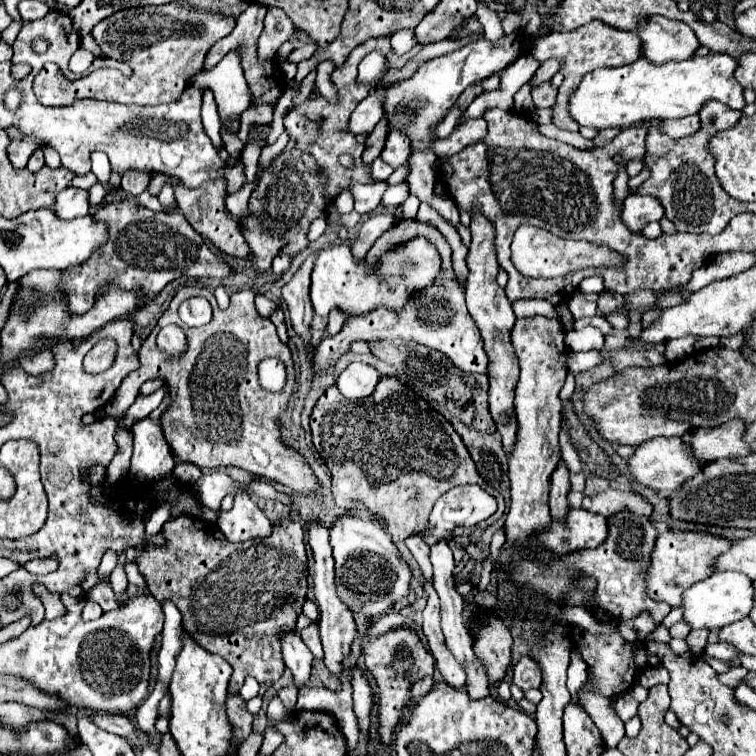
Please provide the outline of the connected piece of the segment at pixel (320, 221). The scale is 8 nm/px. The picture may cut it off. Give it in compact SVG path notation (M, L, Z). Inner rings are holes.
M324 214L313 221L309 228L307 238L310 242L317 240L325 232L326 228L326 215Z

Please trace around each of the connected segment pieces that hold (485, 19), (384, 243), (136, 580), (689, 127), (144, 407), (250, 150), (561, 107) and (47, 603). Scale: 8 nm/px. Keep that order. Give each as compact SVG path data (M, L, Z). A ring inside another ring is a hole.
M477 2L477 4L479 4L477 6L477 18L479 18L479 22L481 22L483 30L485 30L485 38L489 42L497 42L499 38L505 36L503 28L501 28L499 14L493 12L493 10L489 10L489 6L485 6L483 2Z
M401 218L401 220L397 220L397 226L393 226L393 230L387 230L385 234L381 234L381 238L377 238L377 244L371 246L371 250L367 254L367 258L369 258L367 262L373 264L375 260L379 260L379 256L389 246L399 244L399 242L405 242L405 240L413 238L415 234L427 236L439 248L439 254L441 254L441 274L437 276L435 284L431 288L419 292L419 294L413 294L413 298L407 302L407 306L401 312L391 312L391 310L379 308L379 310L367 312L367 314L363 314L359 318L349 318L343 324L343 328L341 328L339 334L335 334L333 338L325 338L315 348L315 358L313 358L315 378L321 376L329 366L335 366L335 362L345 352L349 352L349 348L351 348L353 342L357 342L357 340L365 340L365 342L371 342L371 340L395 340L395 338L415 340L419 344L425 344L425 346L433 348L433 350L439 350L439 352L447 354L453 360L453 364L457 368L465 370L465 372L487 374L489 356L485 354L485 348L483 348L483 342L481 342L481 334L479 334L473 318L467 312L465 292L457 284L455 272L451 268L451 248L447 244L445 236L433 224L419 222L415 218Z
M135 560L133 562L125 562L125 572L127 572L127 578L129 578L129 582L131 584L135 584L135 586L141 586L141 588L145 588L147 584L145 584L145 578L139 574L139 570L137 570L137 564L135 564Z
M685 116L679 120L663 120L665 132L669 132L673 138L689 136L699 130L699 116Z
M160 388L157 392L153 392L151 396L139 396L137 400L135 400L135 404L127 410L127 414L125 414L125 424L127 424L127 428L131 428L131 424L133 422L137 422L137 420L141 420L141 418L147 418L149 416L149 412L151 410L155 410L161 402L163 402L163 398L165 398L165 389Z
M257 140L249 141L243 150L243 162L247 164L245 166L245 176L247 176L247 182L251 182L253 178L255 178L255 172L257 172L257 163L259 156L261 154L261 145L260 142Z
M589 22L571 32L551 32L547 36L539 38L533 44L531 52L535 58L541 58L541 60L559 58L563 62L559 72L565 76L565 80L559 86L557 104L553 106L553 116L555 116L555 124L559 128L577 132L579 130L577 122L573 122L573 118L569 118L569 94L573 94L573 90L577 90L577 86L581 84L581 78L585 74L589 74L597 68L617 68L617 66L635 62L641 56L641 40L637 34L629 34L627 30L613 30L613 26L605 26L605 22Z
M33 584L33 592L39 600L43 600L43 606L45 606L45 616L49 620L53 618L59 618L65 614L65 606L61 604L61 598L57 594L51 594L49 590L45 590L41 584Z

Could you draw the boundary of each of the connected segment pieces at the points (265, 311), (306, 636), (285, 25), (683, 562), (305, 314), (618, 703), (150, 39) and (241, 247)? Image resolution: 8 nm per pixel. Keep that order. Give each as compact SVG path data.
M257 294L257 298L255 298L255 306L257 306L257 312L259 312L261 316L271 316L271 314L279 308L277 302L269 300L269 298L263 296L263 294Z
M311 622L307 628L303 628L301 638L309 646L309 650L313 652L315 658L323 658L323 648L321 648L321 636L319 636L319 630L317 630L317 622Z
M267 8L267 16L265 16L265 28L257 40L257 56L261 60L271 60L277 52L277 48L291 38L291 34L295 32L293 22L289 20L289 16L283 10L277 8Z
M667 530L659 534L657 544L651 552L651 566L647 570L647 594L655 601L669 602L671 607L681 606L681 594L689 586L699 580L715 574L715 564L721 552L729 550L733 540L713 536L707 532L691 532L691 530Z
M311 254L297 274L283 286L283 300L289 306L289 318L305 342L309 342L309 324L313 318L313 306L309 302L309 274L313 272L313 262L317 260L317 254Z
M623 694L621 698L615 700L615 710L617 710L617 714L619 714L619 718L621 718L623 722L631 720L631 718L637 714L637 706L639 706L639 702L633 700L631 694Z
M161 4L161 6L143 6L143 8L129 8L129 10L115 12L115 14L111 14L111 18L105 18L103 22L99 22L91 30L91 36L97 42L97 46L101 48L103 56L127 62L133 68L133 76L129 78L129 81L125 81L125 76L115 68L99 68L99 70L79 78L79 80L69 80L69 78L65 78L65 74L61 74L61 70L57 70L57 66L45 64L43 70L33 80L35 96L45 106L67 106L69 102L77 102L77 100L85 98L115 101L124 104L163 104L163 102L173 102L173 100L177 100L181 96L181 90L187 86L189 76L195 74L197 70L201 70L205 54L209 52L209 48L217 40L227 36L233 30L233 26L235 26L235 18L211 14L211 12L203 10L203 8L191 8L187 4Z
M215 180L215 182L209 182L201 188L195 188L195 190L189 190L185 186L175 186L175 200L177 200L177 206L181 210L181 214L189 220L189 224L201 234L201 236L207 236L209 240L213 240L213 244L225 252L225 254L231 254L231 256L239 256L239 258L247 258L249 256L249 248L239 232L239 224L231 218L231 214L225 210L225 182L223 180Z

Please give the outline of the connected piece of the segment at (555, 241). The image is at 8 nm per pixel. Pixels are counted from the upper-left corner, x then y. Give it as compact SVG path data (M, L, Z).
M519 226L513 236L513 264L525 274L525 276L537 276L537 278L555 278L573 274L583 268L595 268L595 266L621 266L621 258L613 254L613 250L605 250L605 246L593 246L591 242L581 240L567 240L555 234L549 234L547 230L541 230L537 226Z

